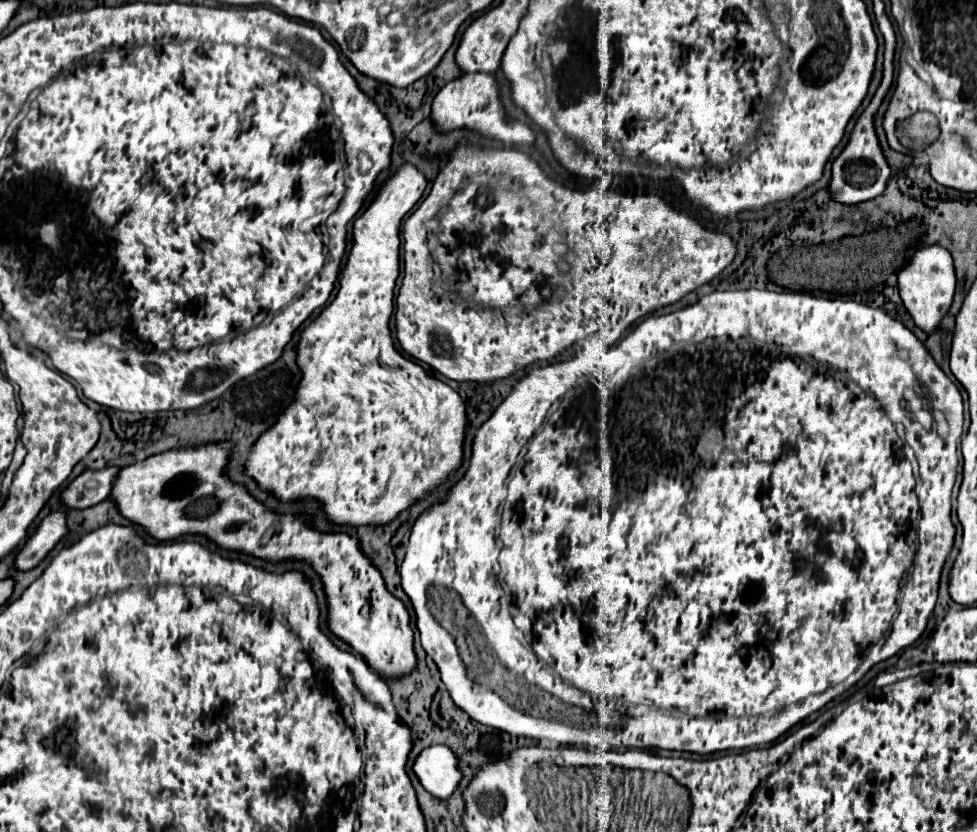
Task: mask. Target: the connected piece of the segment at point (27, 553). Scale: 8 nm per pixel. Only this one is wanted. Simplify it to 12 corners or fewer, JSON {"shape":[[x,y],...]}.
{"shape":[[52,511],[16,553],[14,567],[36,567],[66,533],[66,513]]}

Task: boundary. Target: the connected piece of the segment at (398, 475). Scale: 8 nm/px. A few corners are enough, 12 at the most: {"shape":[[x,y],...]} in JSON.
{"shape":[[402,163],[300,333],[244,473],[388,525],[462,465],[460,395],[392,343]]}

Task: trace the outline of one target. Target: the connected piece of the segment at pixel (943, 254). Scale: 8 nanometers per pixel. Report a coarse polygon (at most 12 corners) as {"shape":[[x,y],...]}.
{"shape":[[940,245],[916,249],[898,273],[914,323],[936,331],[956,289]]}

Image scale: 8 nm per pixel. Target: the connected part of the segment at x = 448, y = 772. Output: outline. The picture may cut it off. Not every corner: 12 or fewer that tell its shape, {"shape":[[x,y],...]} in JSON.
{"shape":[[446,745],[426,747],[412,771],[438,799],[458,787],[458,757]]}

